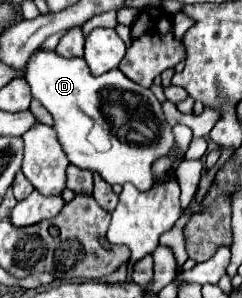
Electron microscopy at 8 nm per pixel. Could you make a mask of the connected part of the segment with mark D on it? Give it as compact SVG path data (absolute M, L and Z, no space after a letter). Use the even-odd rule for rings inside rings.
M37 48L35 52L31 52L25 78L31 86L33 98L41 102L53 116L53 130L57 132L57 140L63 146L71 164L91 172L99 172L109 184L131 182L139 190L147 190L153 184L151 164L159 156L169 154L169 150L173 148L173 136L171 126L165 122L161 102L153 96L149 88L131 82L127 76L123 76L119 68L109 70L101 76L93 76L85 58L65 58L57 54L57 50L45 48Z

